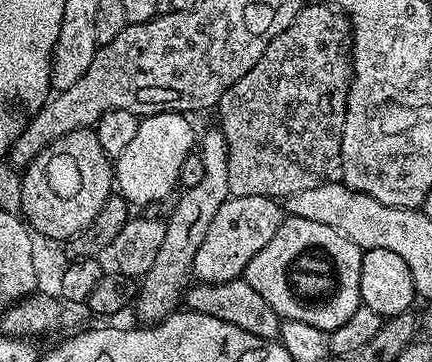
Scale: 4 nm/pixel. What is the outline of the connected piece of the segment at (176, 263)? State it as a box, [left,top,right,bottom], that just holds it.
[135,127,231,323]

